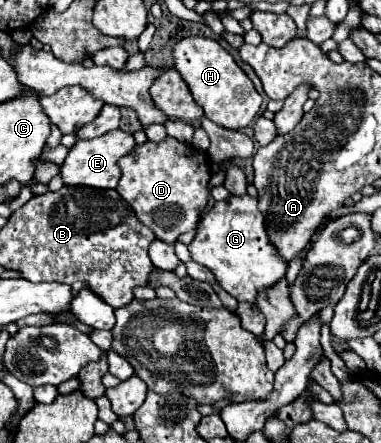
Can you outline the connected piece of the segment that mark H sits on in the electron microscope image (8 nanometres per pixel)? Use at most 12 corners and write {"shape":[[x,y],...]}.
{"shape":[[196,35],[174,69],[224,129],[254,121],[262,97],[234,57]]}

